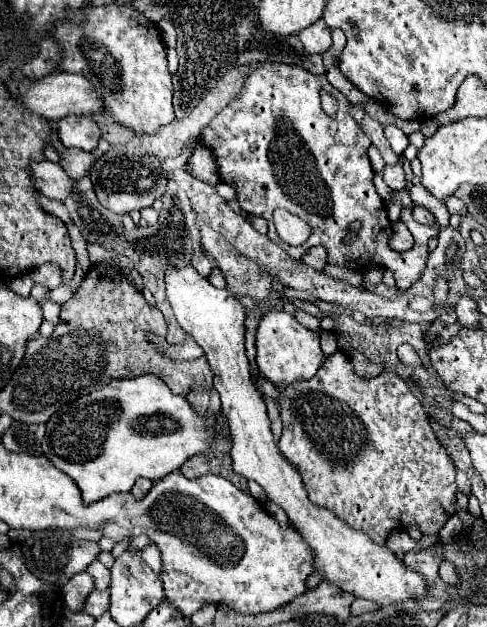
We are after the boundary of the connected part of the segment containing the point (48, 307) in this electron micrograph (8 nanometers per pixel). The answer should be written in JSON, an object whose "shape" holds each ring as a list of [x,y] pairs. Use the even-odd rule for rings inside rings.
{"shape":[[[43,303],[43,319],[49,321],[51,325],[57,325],[59,323],[59,311],[61,311],[61,305],[59,303]]]}

